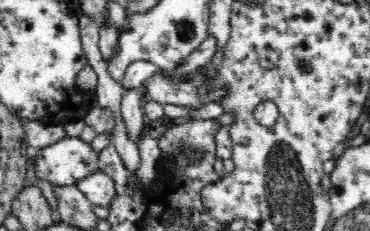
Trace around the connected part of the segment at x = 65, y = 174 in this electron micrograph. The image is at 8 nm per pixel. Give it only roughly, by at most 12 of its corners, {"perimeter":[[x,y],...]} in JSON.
{"perimeter":[[80,137],[37,148],[37,182],[74,185],[98,168]]}

